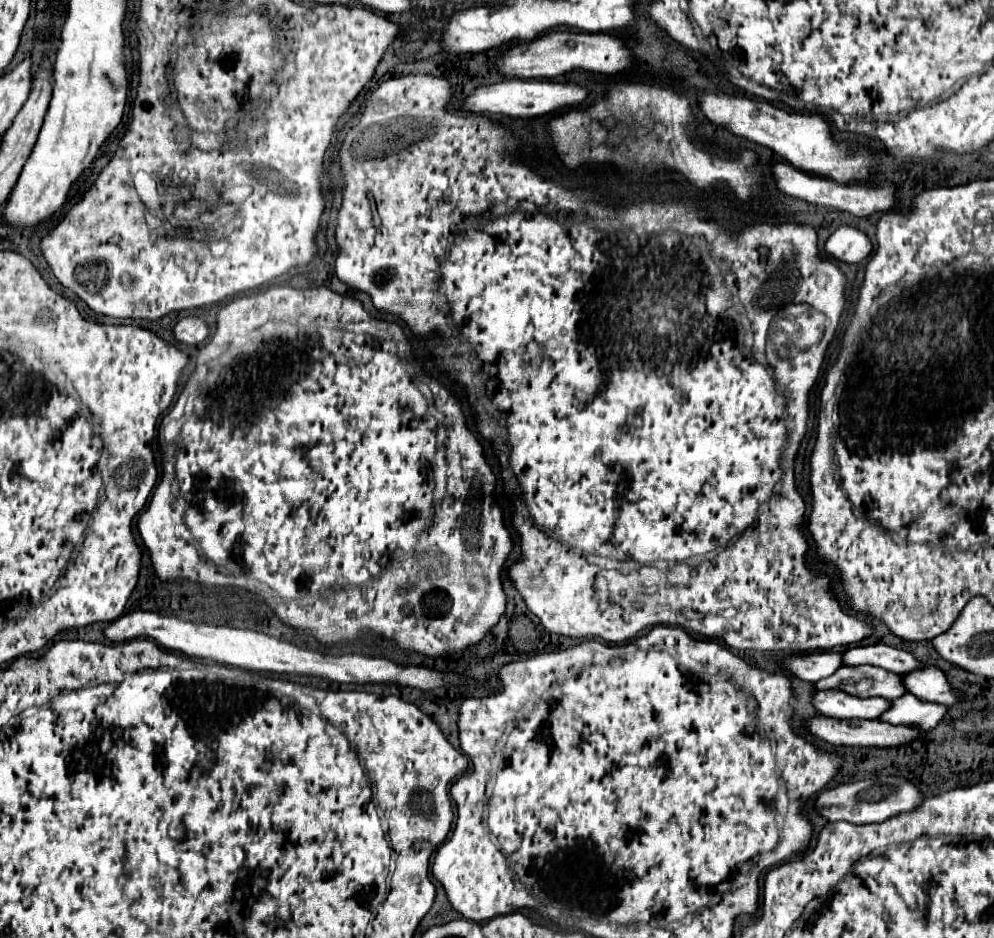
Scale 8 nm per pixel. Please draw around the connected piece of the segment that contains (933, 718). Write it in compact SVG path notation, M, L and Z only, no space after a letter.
M905 693L903 697L893 699L891 707L879 719L889 725L909 725L911 729L921 729L921 733L925 733L933 729L943 719L945 713L947 713L945 705L927 703L911 693Z

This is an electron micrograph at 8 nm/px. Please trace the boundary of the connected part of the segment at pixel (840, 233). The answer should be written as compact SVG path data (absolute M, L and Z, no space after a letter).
M839 227L825 243L825 253L843 263L859 263L871 253L865 233L853 227Z

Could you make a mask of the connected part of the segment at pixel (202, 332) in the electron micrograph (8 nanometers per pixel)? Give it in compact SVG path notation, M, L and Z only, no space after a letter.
M183 317L173 325L173 335L179 343L187 343L187 345L199 345L207 335L209 329L207 325L197 319L197 317Z

